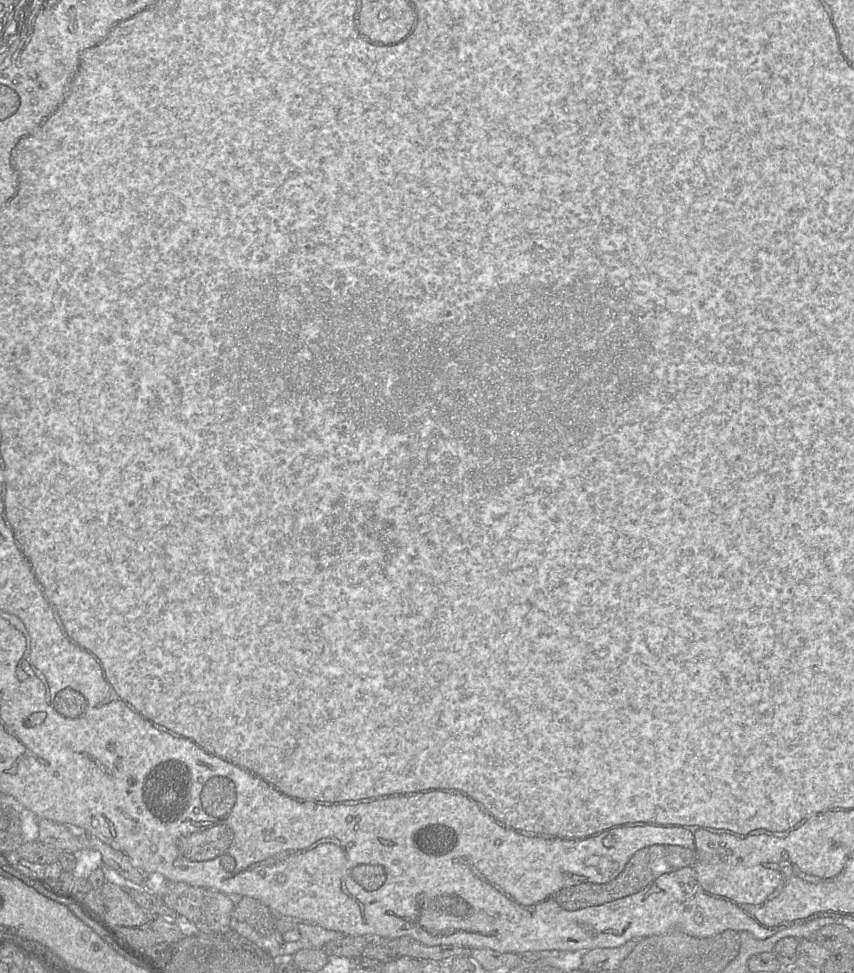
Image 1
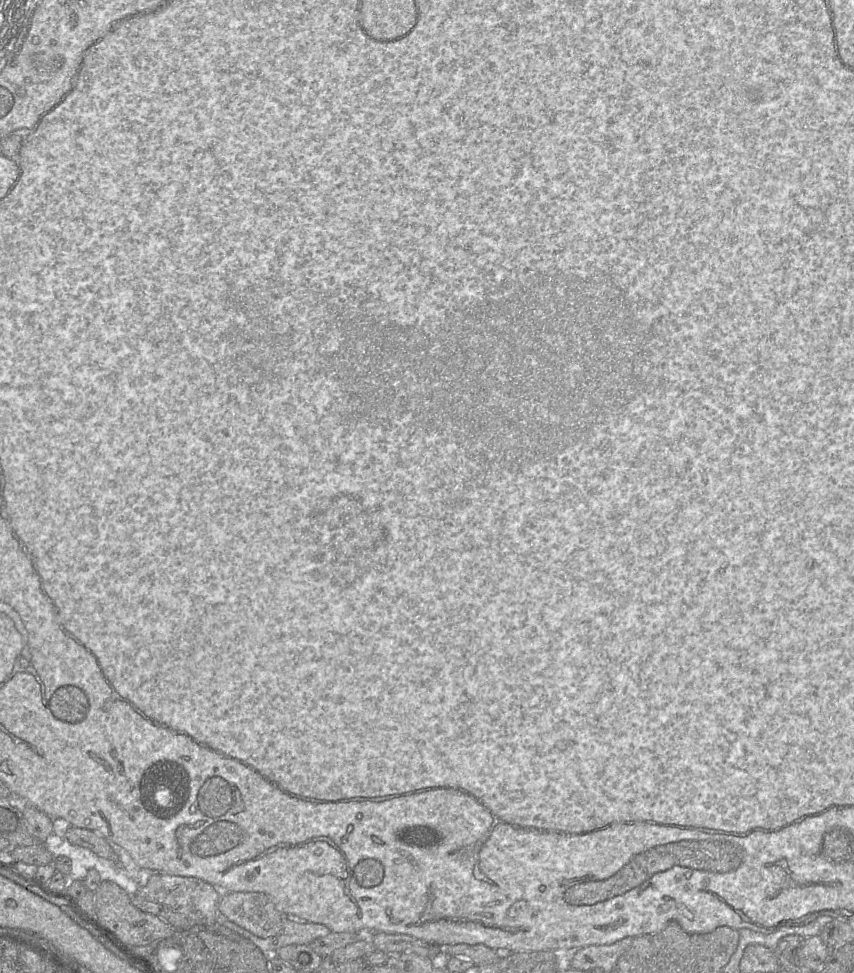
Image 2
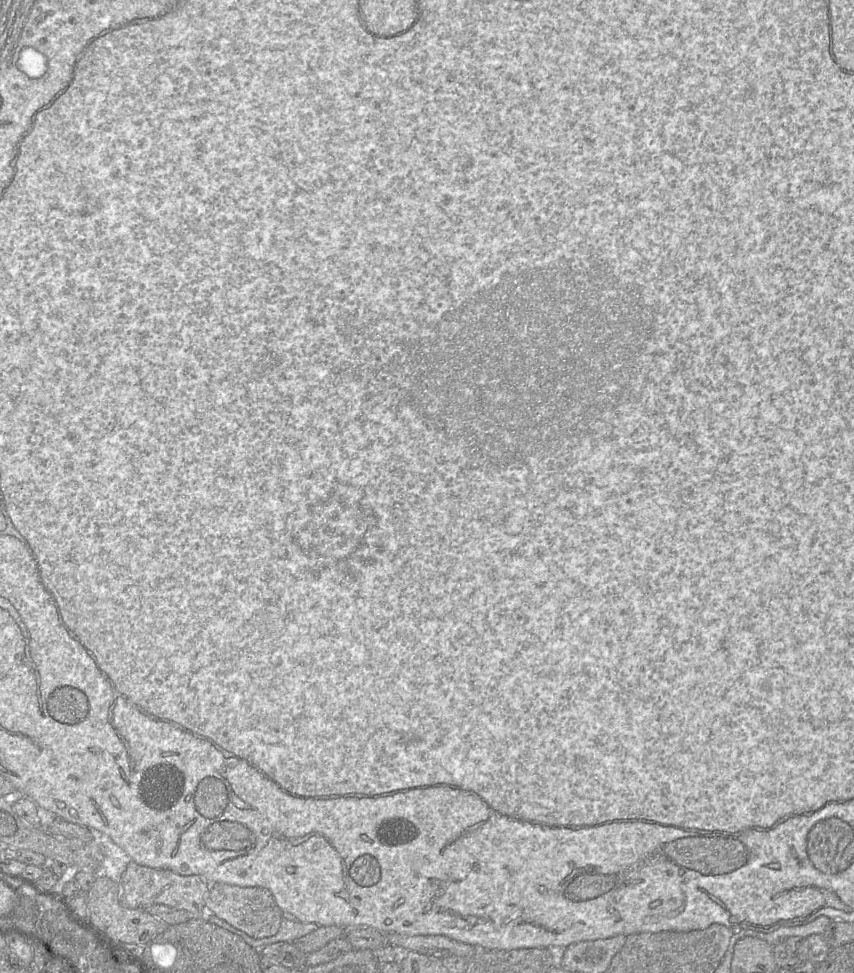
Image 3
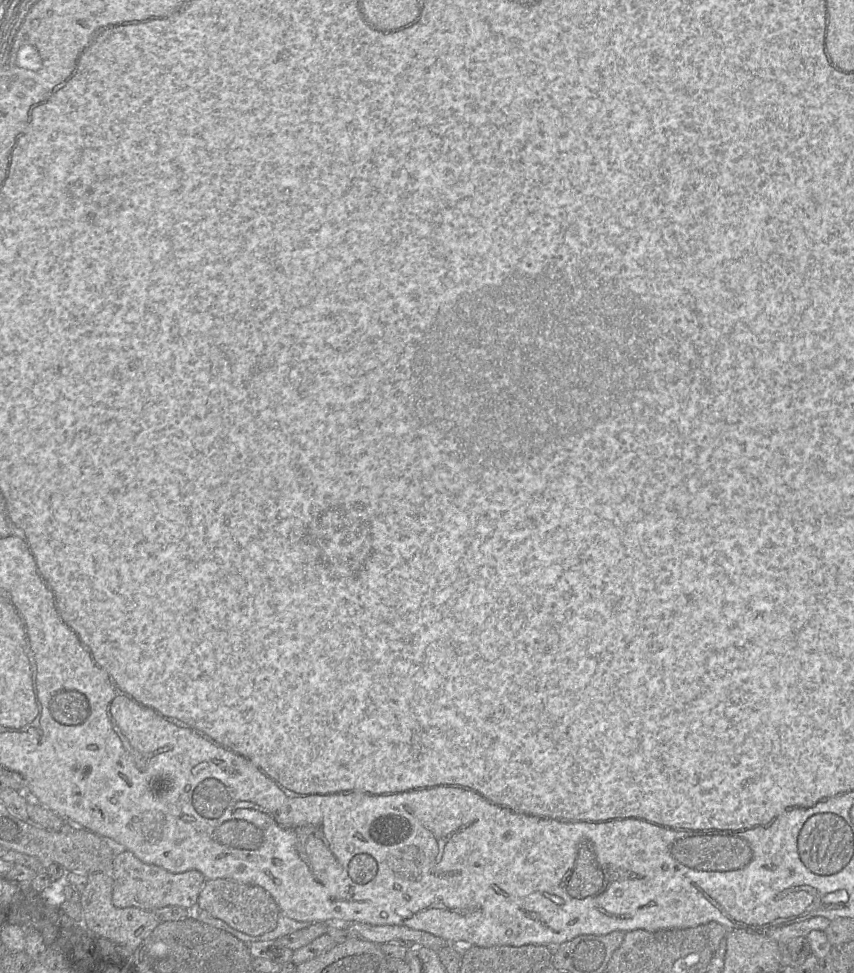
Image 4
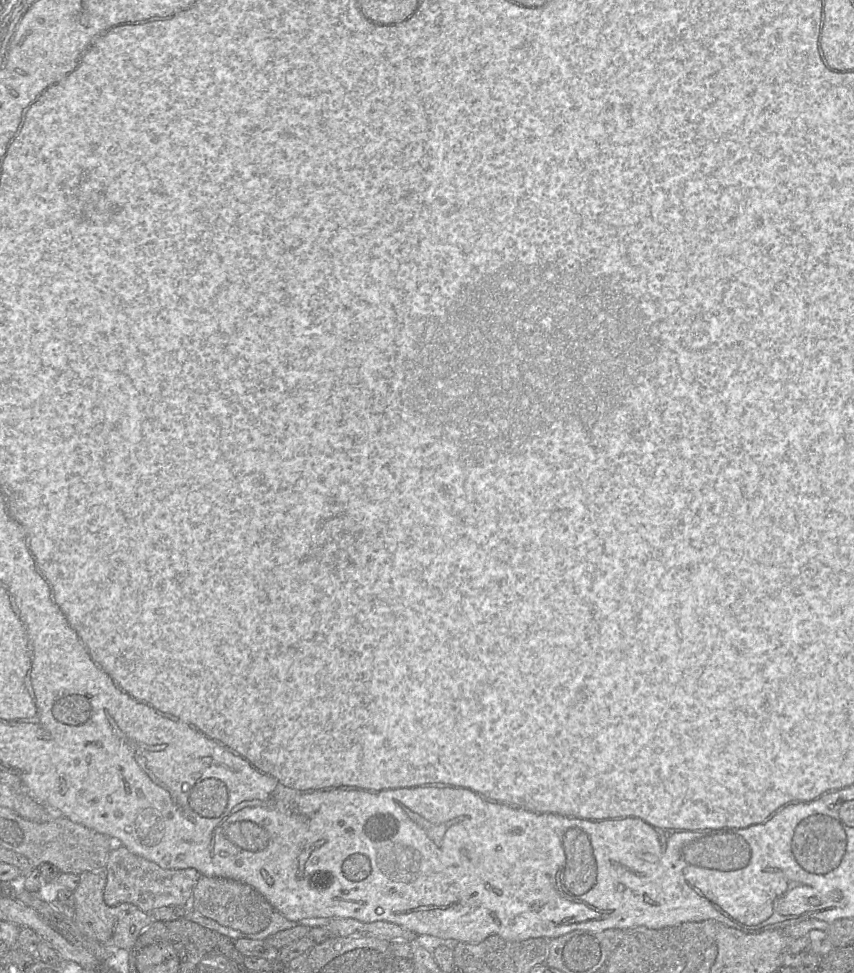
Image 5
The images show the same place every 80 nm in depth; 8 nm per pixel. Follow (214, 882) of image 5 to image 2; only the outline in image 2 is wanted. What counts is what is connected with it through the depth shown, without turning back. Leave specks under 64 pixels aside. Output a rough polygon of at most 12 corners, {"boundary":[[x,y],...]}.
{"boundary":[[222,892],[219,912],[261,938],[282,930],[262,892]]}

